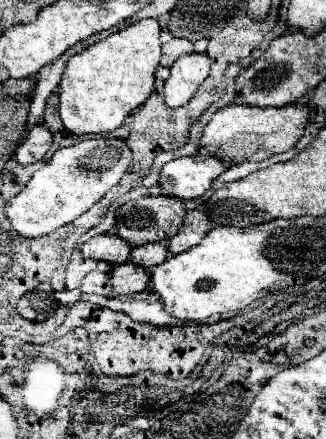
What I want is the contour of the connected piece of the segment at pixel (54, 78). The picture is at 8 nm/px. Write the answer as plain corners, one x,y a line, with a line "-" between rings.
116,26
116,28
112,28
112,30
106,30
106,32
100,32
100,34
92,36
90,40
86,40
86,42
78,44
72,52
68,52
68,54
64,54
64,56
60,56
60,60
58,60
58,62
52,62
50,66
46,66
46,68
40,72
40,76
38,76
38,86
36,86
34,96
32,96
32,106
30,106
30,116
28,116
28,130
36,124
36,120
38,120
38,118
40,118
40,114
44,112
44,104
46,104
48,96
50,96
50,94
56,90
56,86
60,84
60,76
62,76
62,72
64,72
66,60
68,60
70,56
74,56
76,52
84,50
88,44
92,44
92,42
96,42
96,40
106,38
108,34
112,34
112,32
116,32
116,30
118,30
118,26

